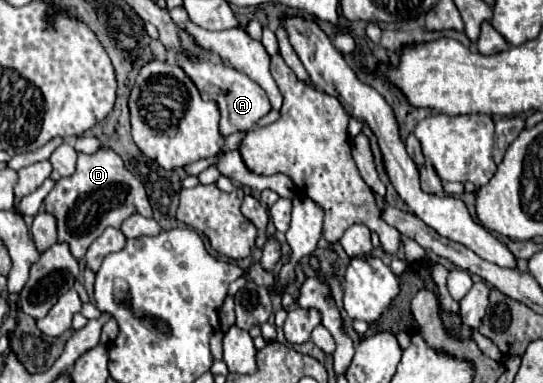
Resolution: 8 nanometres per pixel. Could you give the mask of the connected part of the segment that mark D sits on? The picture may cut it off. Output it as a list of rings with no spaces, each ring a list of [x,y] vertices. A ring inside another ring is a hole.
[[[107,148],[95,154],[79,154],[73,176],[59,180],[45,198],[45,210],[57,218],[59,242],[67,242],[77,260],[81,260],[91,242],[101,236],[107,226],[119,228],[125,218],[139,212],[145,218],[153,216],[143,184],[123,166],[123,160]]]

